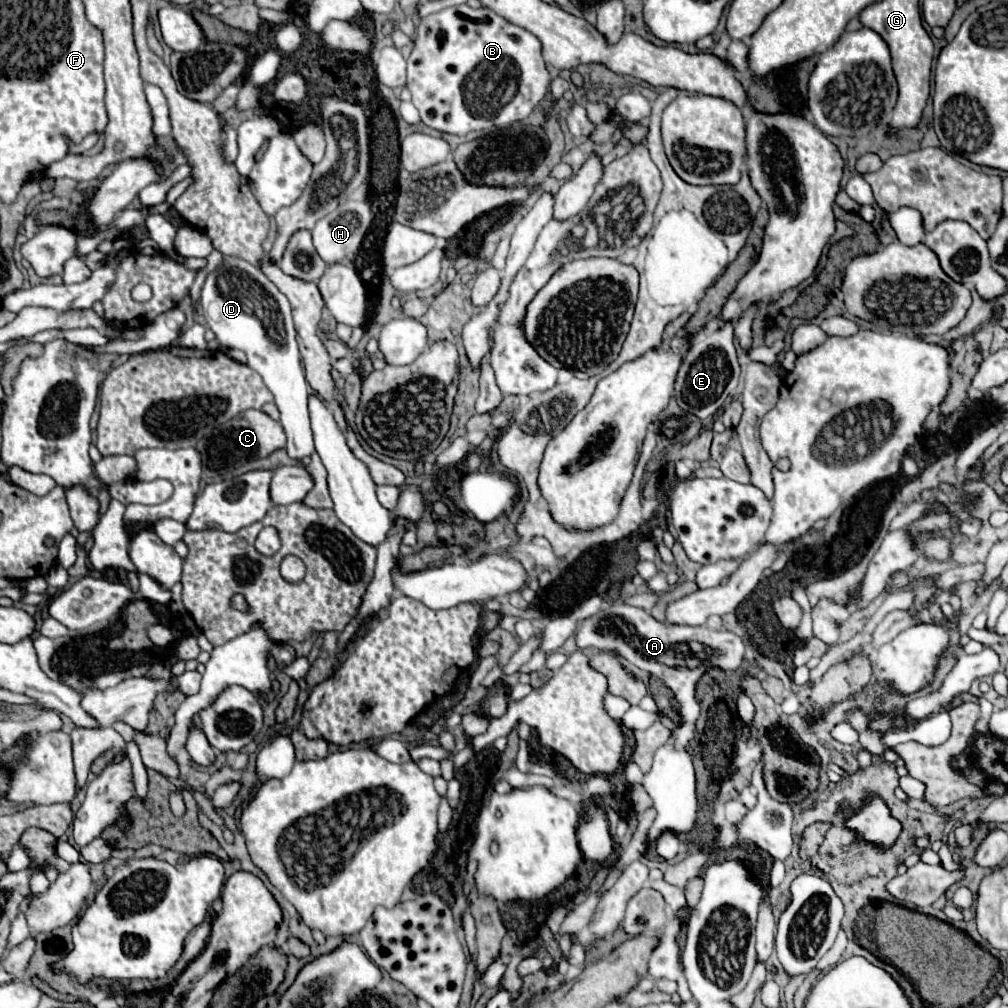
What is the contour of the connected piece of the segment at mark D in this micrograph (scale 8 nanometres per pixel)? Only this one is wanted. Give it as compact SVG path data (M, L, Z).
M225 257L223 265L215 271L209 273L205 279L205 285L201 289L201 305L203 305L203 317L207 325L213 329L217 335L215 341L209 343L211 349L217 349L219 345L225 345L229 349L241 349L247 355L247 365L255 369L269 391L275 395L275 405L281 411L281 425L287 435L287 453L293 459L303 459L315 451L313 445L313 435L311 435L311 423L309 423L309 383L303 373L303 363L299 355L299 347L295 341L295 327L291 321L291 305L287 297L263 275L263 271L255 265L251 265L245 259L239 257Z

